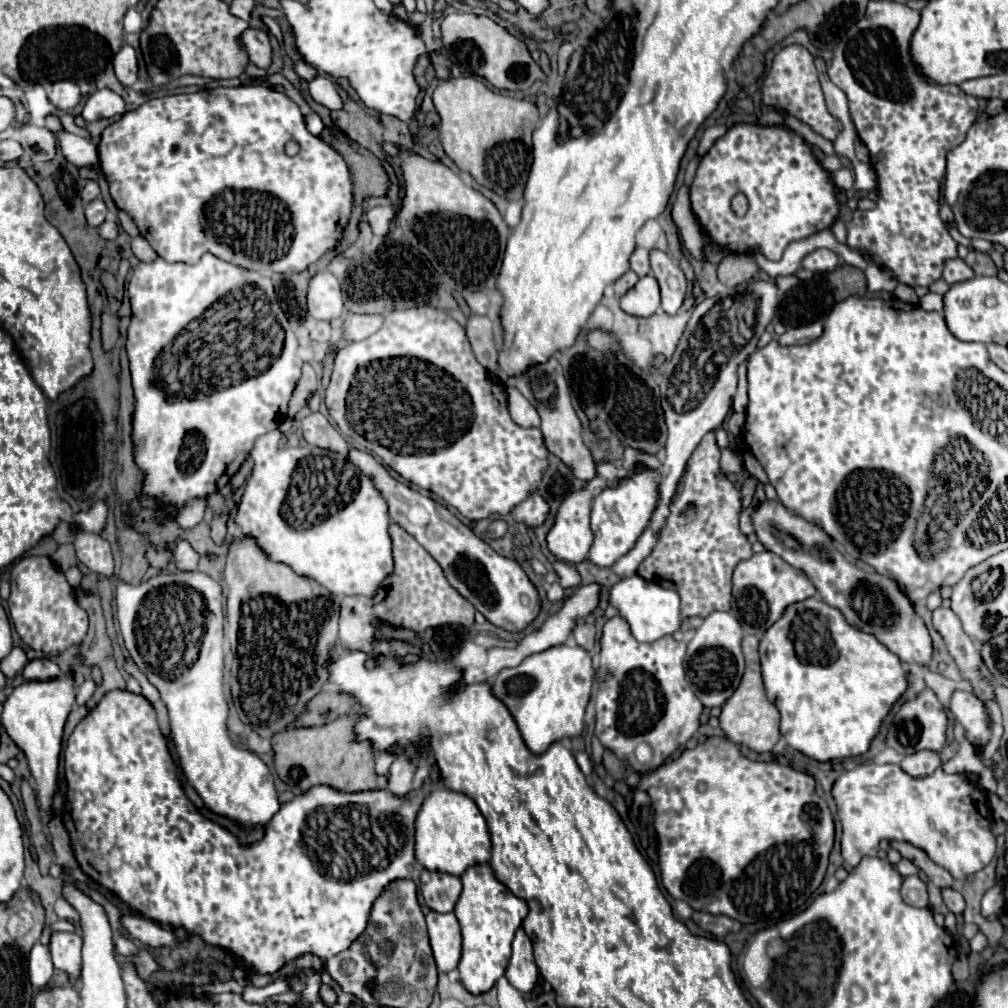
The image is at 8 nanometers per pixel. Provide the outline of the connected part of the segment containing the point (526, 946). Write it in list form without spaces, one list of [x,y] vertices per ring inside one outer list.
[[[520,928],[514,936],[512,942],[512,958],[506,966],[508,974],[508,982],[520,990],[520,992],[530,992],[538,980],[538,966],[534,962],[534,954],[532,954],[532,942],[530,938],[524,934],[524,930]]]

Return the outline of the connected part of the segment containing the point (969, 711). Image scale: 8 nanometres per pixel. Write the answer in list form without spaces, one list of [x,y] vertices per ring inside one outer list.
[[[956,690],[950,700],[950,710],[956,716],[956,720],[962,724],[966,738],[976,748],[976,752],[982,750],[988,744],[990,734],[992,734],[992,730],[988,726],[990,724],[988,710],[982,704],[982,700],[978,700],[970,692]]]

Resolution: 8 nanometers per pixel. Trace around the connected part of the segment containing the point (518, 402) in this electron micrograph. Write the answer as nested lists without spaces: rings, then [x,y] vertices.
[[[516,388],[506,390],[506,396],[508,396],[508,412],[518,426],[522,426],[522,428],[540,426],[540,416],[538,416],[536,408]]]

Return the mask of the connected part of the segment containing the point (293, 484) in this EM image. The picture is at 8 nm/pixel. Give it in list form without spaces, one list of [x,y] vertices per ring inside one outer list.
[[[276,430],[260,436],[250,452],[254,468],[244,484],[234,522],[246,538],[254,538],[258,548],[274,562],[290,566],[298,576],[316,580],[334,596],[372,596],[382,580],[392,572],[392,540],[388,536],[388,506],[368,476],[350,460],[338,458],[330,450],[316,446],[278,448]]]

